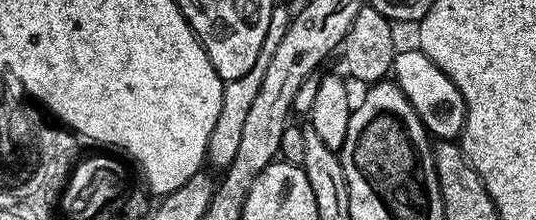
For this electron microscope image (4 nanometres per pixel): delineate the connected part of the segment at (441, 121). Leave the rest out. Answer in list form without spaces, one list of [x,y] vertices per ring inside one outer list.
[[[419,50],[395,53],[391,76],[401,94],[409,98],[409,106],[417,110],[417,118],[421,118],[428,133],[436,141],[455,140],[462,133],[463,119],[467,111],[461,98],[461,90],[453,86],[451,79],[426,54]]]

